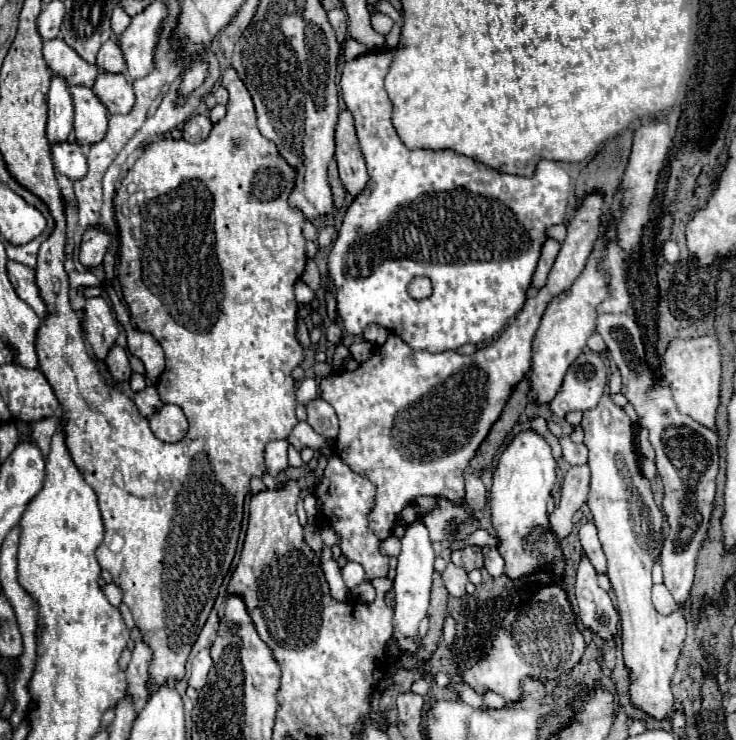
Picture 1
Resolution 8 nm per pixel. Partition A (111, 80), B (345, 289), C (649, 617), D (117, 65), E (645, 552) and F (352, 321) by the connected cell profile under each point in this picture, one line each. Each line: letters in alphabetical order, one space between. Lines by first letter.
A
B F
C E
D

